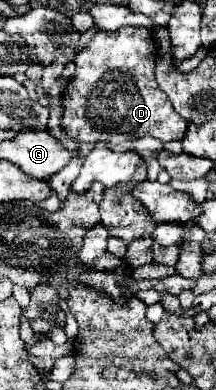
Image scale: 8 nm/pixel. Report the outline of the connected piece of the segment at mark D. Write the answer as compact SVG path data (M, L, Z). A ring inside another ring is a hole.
M126 26L114 32L98 30L74 58L76 76L68 82L68 88L62 96L62 128L66 136L78 142L112 142L112 144L120 144L124 140L134 140L142 136L154 136L162 142L182 140L188 122L180 118L168 96L156 84L154 78L156 54L158 48L148 28Z

